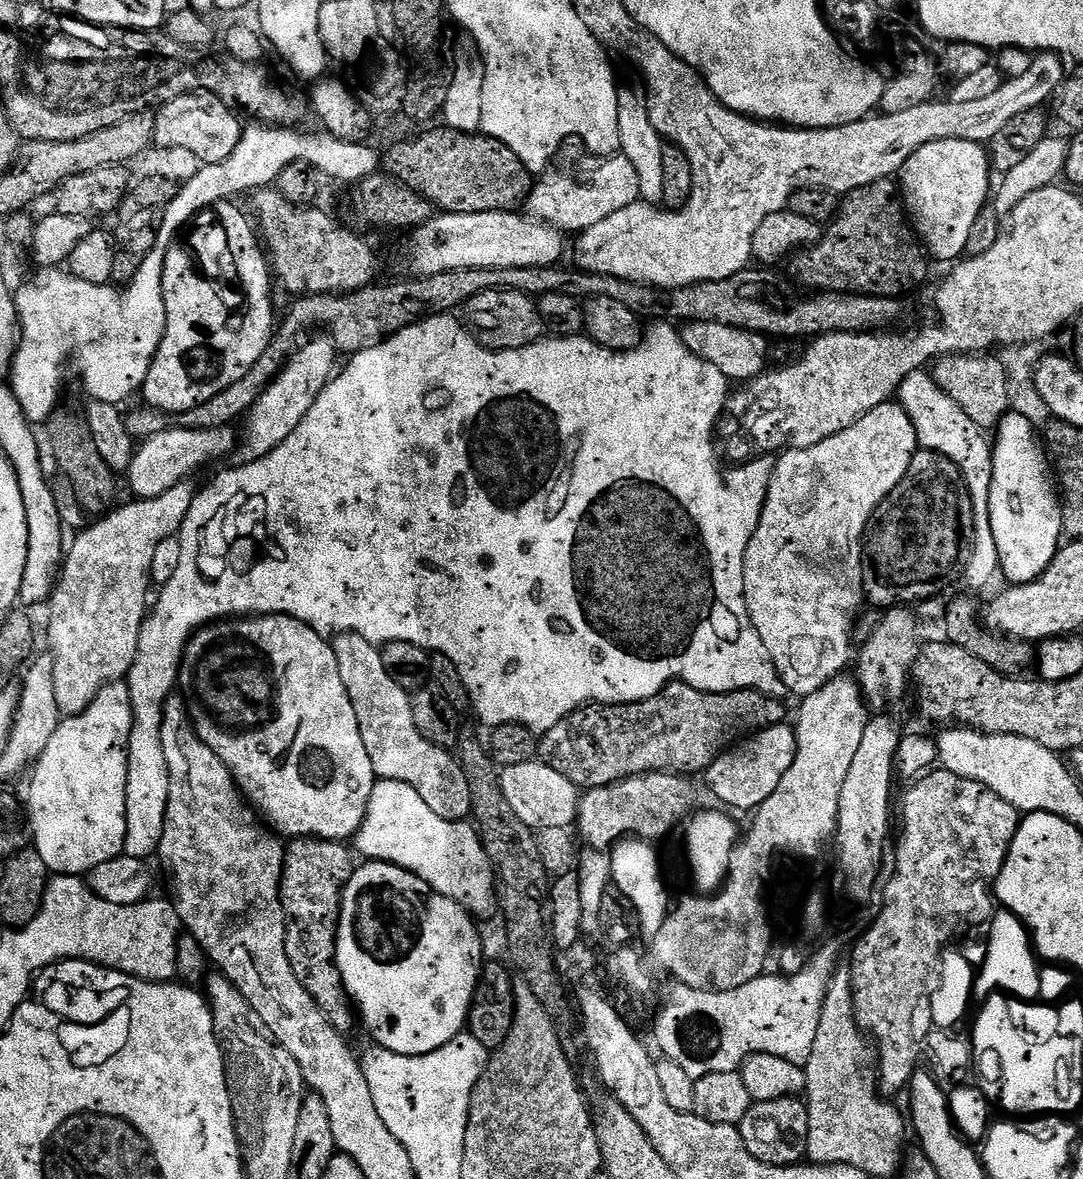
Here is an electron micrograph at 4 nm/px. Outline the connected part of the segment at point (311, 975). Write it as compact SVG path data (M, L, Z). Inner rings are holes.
M302 836L293 839L287 845L284 854L284 871L280 874L280 904L284 907L284 941L286 942L286 958L290 958L290 966L294 970L298 982L314 998L318 1010L326 1014L326 1018L342 1034L348 1034L354 1024L354 1008L344 988L342 974L336 965L336 928L340 925L340 907L344 897L344 887L352 877L354 863L353 853L348 853L349 845L338 840L320 840L317 836Z

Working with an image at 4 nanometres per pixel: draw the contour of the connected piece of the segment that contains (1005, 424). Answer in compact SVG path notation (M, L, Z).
M1010 410L995 429L992 450L992 485L990 486L990 526L994 530L994 546L998 546L1000 572L1009 585L1029 584L1038 579L1054 562L1062 547L1062 500L1054 483L1054 472L1050 467L1050 456L1028 416Z

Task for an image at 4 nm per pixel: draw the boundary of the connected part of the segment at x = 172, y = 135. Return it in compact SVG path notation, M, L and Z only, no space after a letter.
M213 92L182 94L170 102L161 104L156 112L154 144L160 150L166 148L194 150L201 165L220 163L234 153L234 148L240 142L242 123L240 124L239 119L241 120L241 117Z

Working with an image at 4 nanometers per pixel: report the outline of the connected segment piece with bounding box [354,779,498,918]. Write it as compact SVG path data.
M377 779L370 794L366 818L355 834L354 848L369 861L384 860L388 864L396 864L399 868L413 872L418 878L422 878L422 882L429 884L434 892L450 898L473 918L488 916L495 908L497 911L498 877L482 846L479 832L464 820L447 820L434 814L434 810L430 810L430 806L426 806L424 799L418 795L418 790L414 790L414 786L406 786L406 782Z

